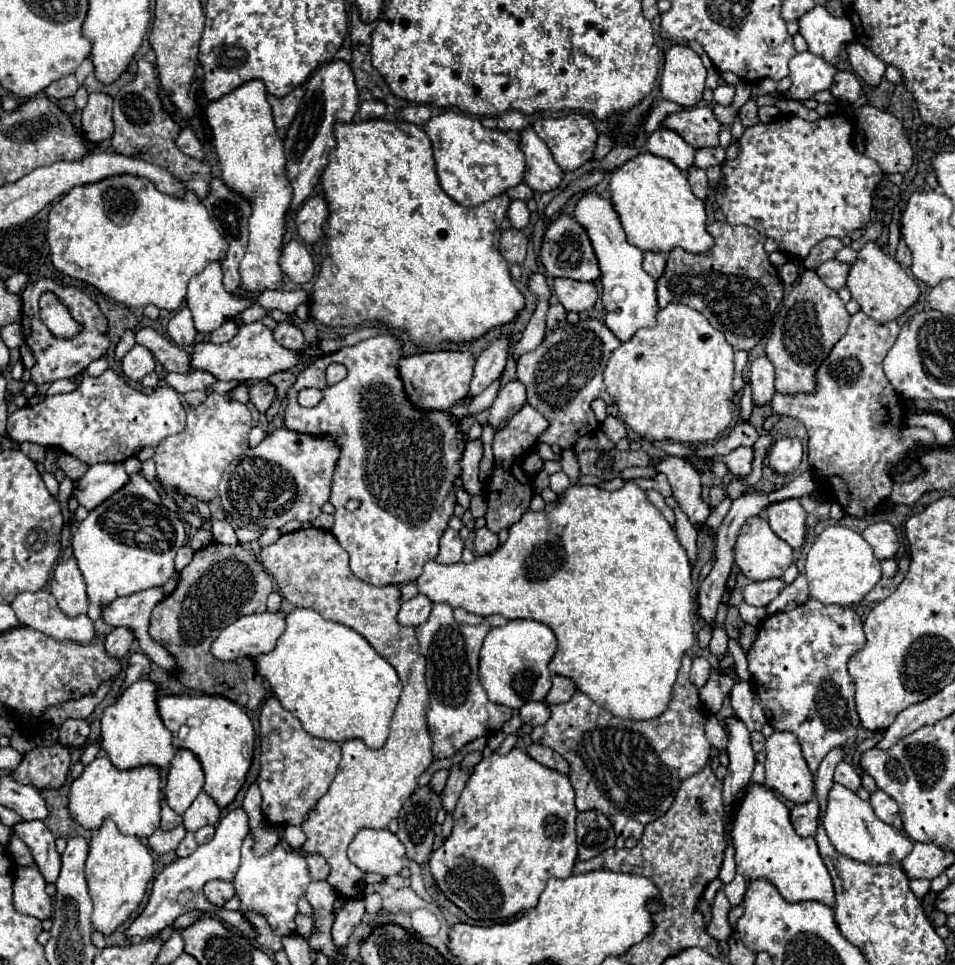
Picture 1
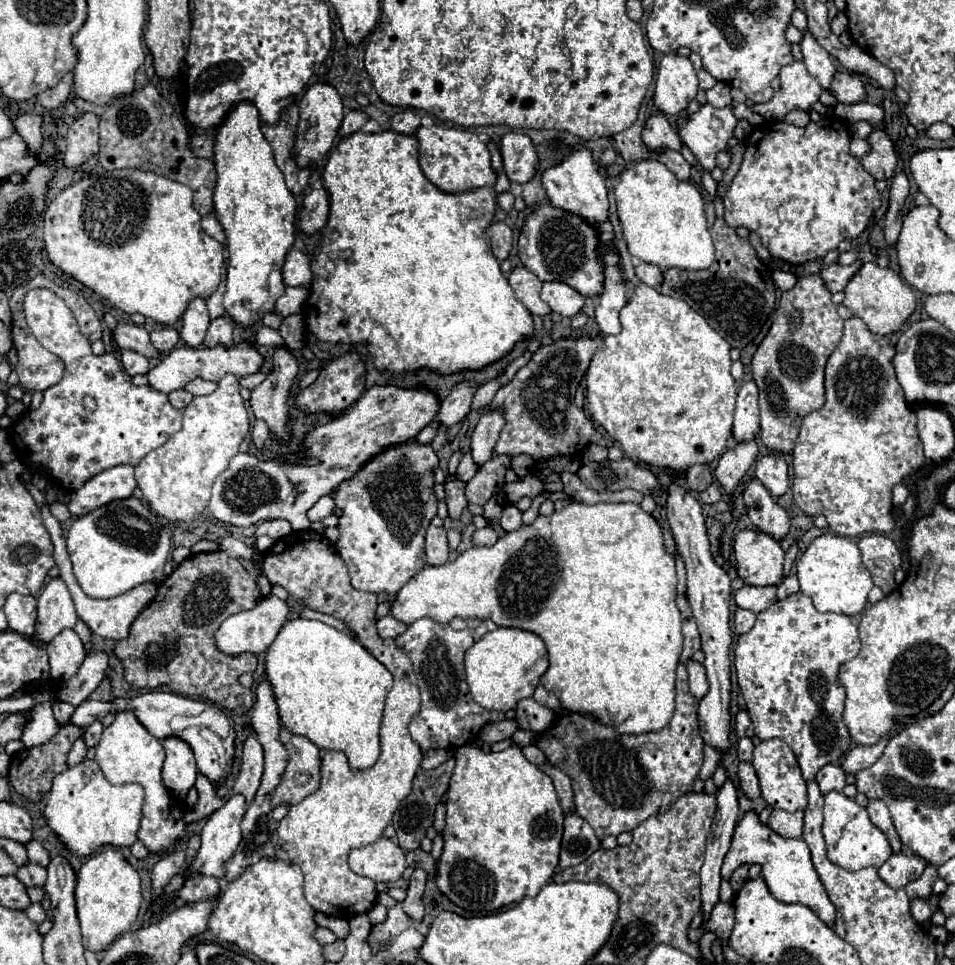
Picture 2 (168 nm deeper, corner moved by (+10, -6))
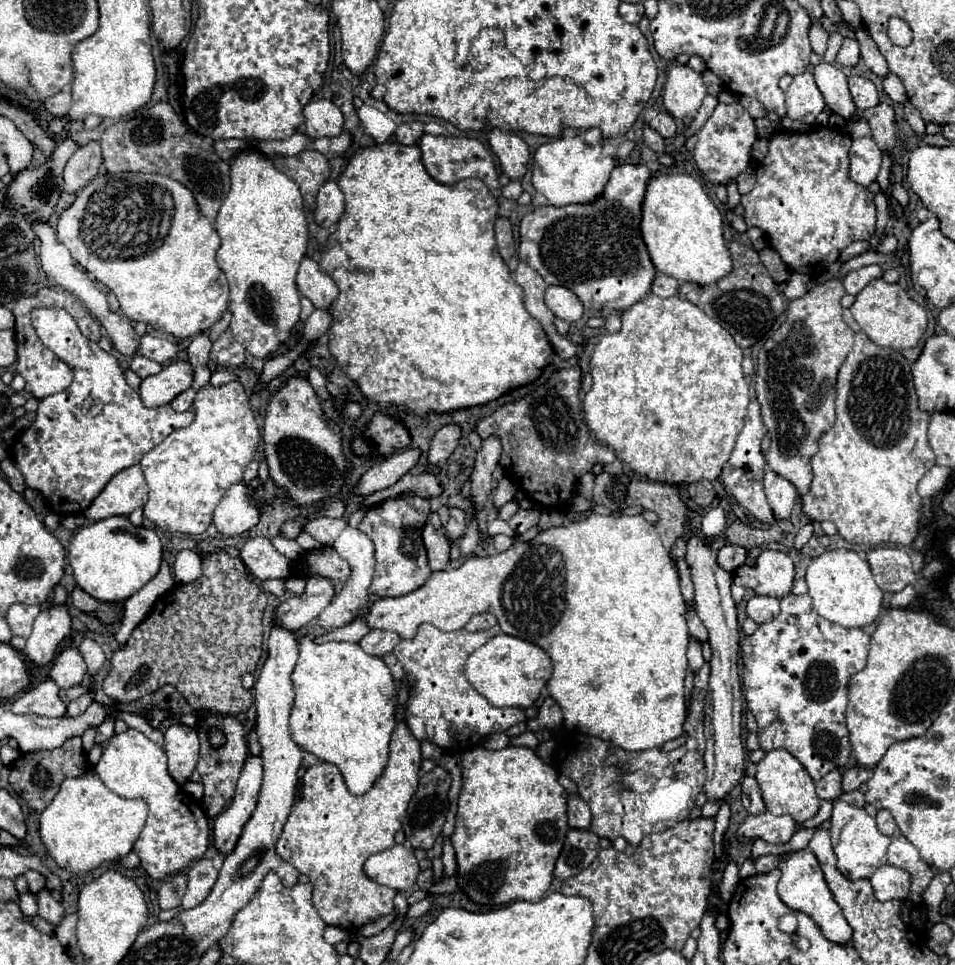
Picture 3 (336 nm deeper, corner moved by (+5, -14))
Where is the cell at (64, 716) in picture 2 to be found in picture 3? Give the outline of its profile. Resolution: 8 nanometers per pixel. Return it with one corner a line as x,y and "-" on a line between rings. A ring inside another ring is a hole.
46,678
42,680
36,688
24,692
22,696
18,696
10,710
14,714
38,714
38,716
48,716
48,718
54,718
54,716
64,716
66,712
66,704
60,700
58,696
58,686
52,678

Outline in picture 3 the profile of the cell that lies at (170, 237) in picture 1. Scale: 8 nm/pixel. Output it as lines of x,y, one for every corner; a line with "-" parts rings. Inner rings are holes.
138,172
96,176
76,194
74,204
60,214
56,232
74,260
98,282
114,290
122,314
134,322
144,322
176,338
192,338
208,332
229,310
230,286
216,264
218,232
202,216
192,192
168,176

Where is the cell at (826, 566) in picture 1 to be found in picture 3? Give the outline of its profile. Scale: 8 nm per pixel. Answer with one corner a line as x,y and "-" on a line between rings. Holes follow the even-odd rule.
828,550
812,560
806,570
808,594
818,616
840,624
844,628
864,628
872,624
882,612
884,592
874,582
870,564
864,556
852,550

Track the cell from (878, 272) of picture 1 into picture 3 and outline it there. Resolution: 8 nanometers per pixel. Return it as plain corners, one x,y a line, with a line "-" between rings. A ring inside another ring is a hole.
882,278
872,280
858,296
856,302
850,308
854,320
860,324
862,332
868,334
868,338
884,348
894,348
894,350
904,350
904,348
914,348
920,338
926,332
926,312
920,304
916,304
898,284
888,284

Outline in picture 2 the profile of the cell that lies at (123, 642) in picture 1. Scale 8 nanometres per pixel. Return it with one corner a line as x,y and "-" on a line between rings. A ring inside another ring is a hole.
103,650
87,652
79,672
65,682
65,686
59,694
59,700
69,702
73,706
79,706
101,684
107,668
109,668
109,656

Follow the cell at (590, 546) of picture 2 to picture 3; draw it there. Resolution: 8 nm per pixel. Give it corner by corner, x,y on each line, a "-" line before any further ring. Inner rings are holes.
592,514
586,520
580,522
572,522
570,526
558,526
558,528
550,528
540,532
532,542
514,542
514,546
506,552
500,554
490,554
484,558
472,556
468,558
460,568
454,570
440,570
440,572
432,572
432,576
426,580
424,586
420,586
418,590
406,594
406,596
398,596
398,598
378,598
370,610
366,612
364,620
368,624
368,628
378,628
378,630
390,630
396,632
402,640
406,638
414,638
418,632
418,626
428,622
434,624
438,630
444,632
452,632
452,630
460,630
468,624
468,620
480,612
492,612
498,618
498,624
502,628
504,634
522,638
526,642
532,642
536,646
540,646
552,660
554,672
546,684
548,694
558,702
558,706
562,708
564,714
564,726
566,728
578,728
584,734
596,736
600,740
612,742
614,746
626,750
626,752
638,752
638,750
650,750
650,748
658,748
668,740
678,738
684,728
684,720
686,720
686,706
684,706
684,676
688,669
688,660
686,656
688,648
688,626
686,626
686,602
680,594
680,584
678,584
678,570
675,561
670,557
668,551
671,546
662,546
662,540
658,536
658,532
654,530
654,526
650,522
646,522
642,516
598,516

